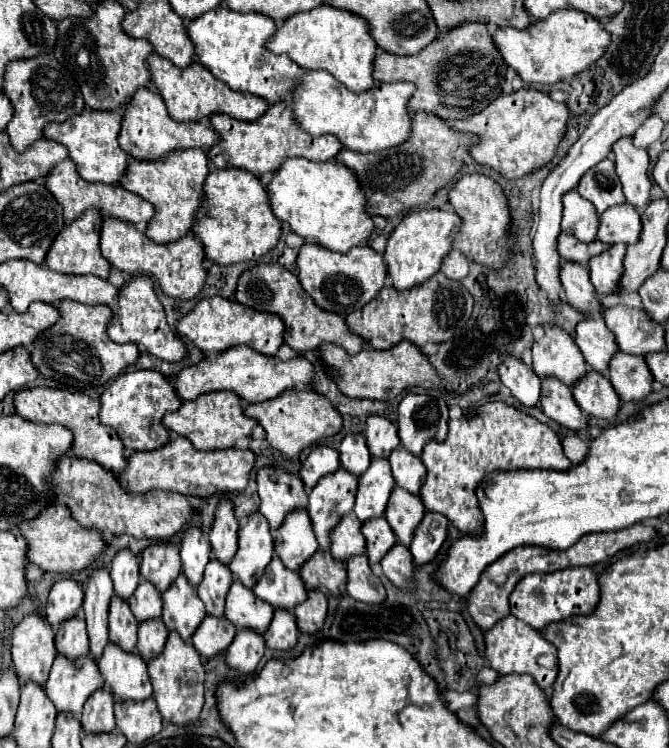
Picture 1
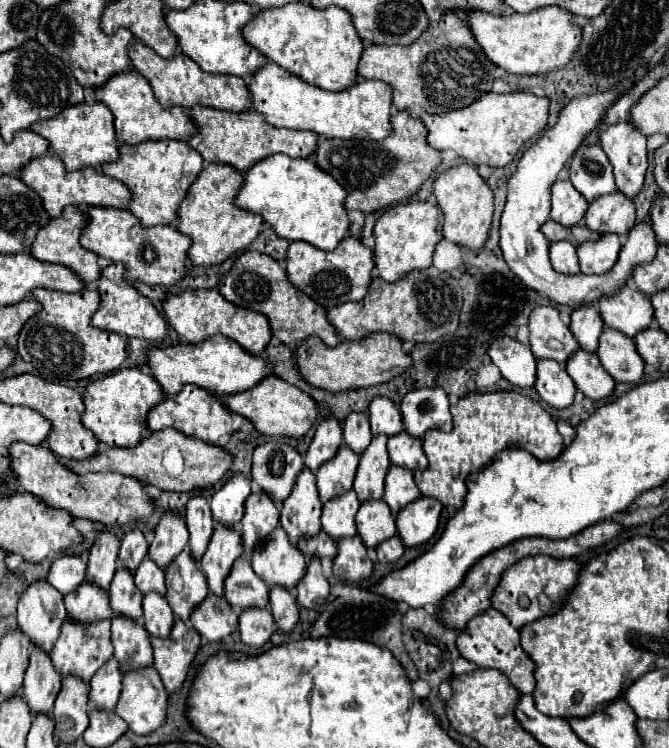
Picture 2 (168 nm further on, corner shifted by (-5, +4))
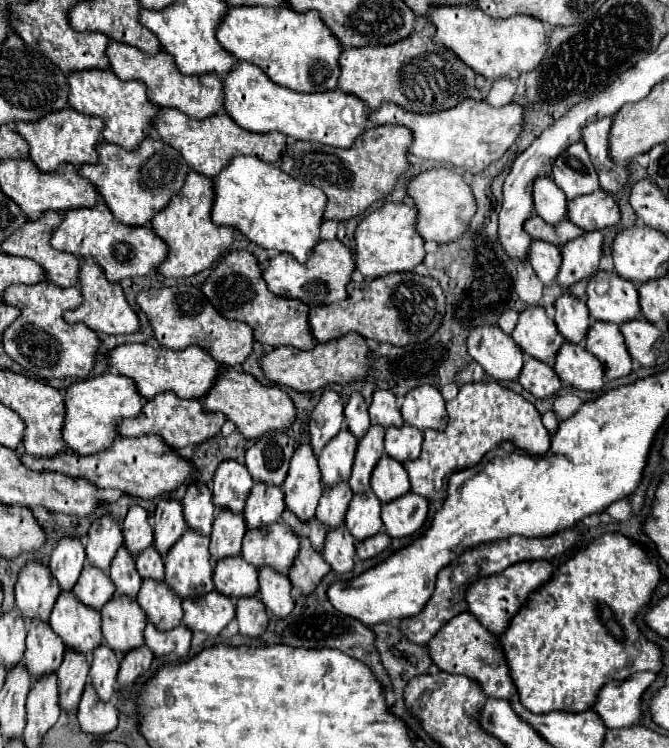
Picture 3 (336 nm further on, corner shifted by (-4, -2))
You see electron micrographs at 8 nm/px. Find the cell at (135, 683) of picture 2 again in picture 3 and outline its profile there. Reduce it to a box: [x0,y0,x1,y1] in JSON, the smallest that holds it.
[118,648,154,690]

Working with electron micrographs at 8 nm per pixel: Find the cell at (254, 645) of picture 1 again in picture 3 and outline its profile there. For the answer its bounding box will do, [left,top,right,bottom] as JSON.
[236,596,268,638]

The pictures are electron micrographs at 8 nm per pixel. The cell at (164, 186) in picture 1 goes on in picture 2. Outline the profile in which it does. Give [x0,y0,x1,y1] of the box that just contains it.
[101,140,203,226]

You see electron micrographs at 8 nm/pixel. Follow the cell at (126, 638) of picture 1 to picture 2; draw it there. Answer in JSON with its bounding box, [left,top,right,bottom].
[109,568,143,620]

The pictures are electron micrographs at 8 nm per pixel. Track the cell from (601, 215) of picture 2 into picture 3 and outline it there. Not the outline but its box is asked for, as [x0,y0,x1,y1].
[568,190,620,232]

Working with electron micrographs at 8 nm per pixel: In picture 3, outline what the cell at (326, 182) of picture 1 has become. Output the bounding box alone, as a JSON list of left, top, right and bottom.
[212,156,326,264]

